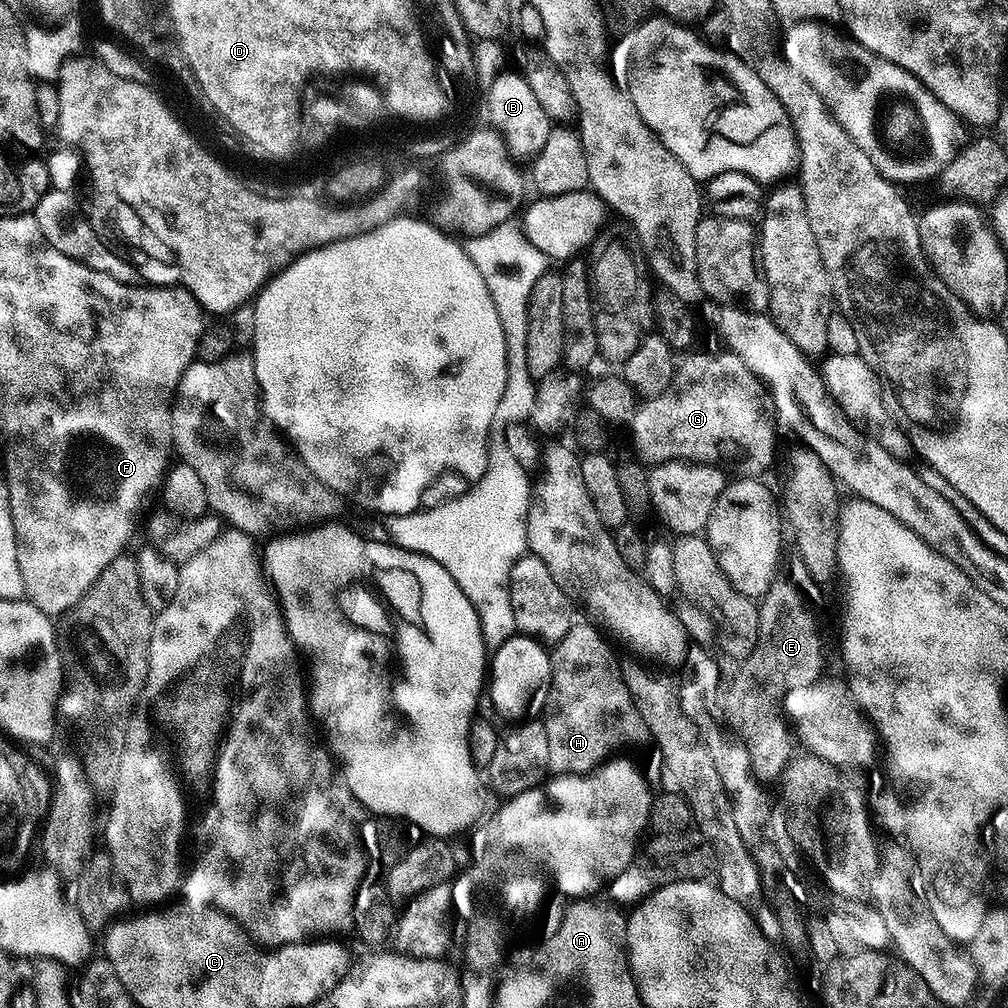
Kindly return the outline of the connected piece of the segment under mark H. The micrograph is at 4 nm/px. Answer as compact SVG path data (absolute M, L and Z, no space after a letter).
M573 622L570 630L566 630L566 638L559 640L550 652L552 678L547 689L548 713L542 716L542 723L546 730L546 742L550 742L548 767L556 774L573 776L591 774L609 757L619 753L616 752L619 748L624 748L627 744L640 744L644 739L647 741L650 736L646 722L642 720L642 715L636 709L630 690L624 681L621 662L616 661L611 646L604 641L605 633L595 623L592 624Z

